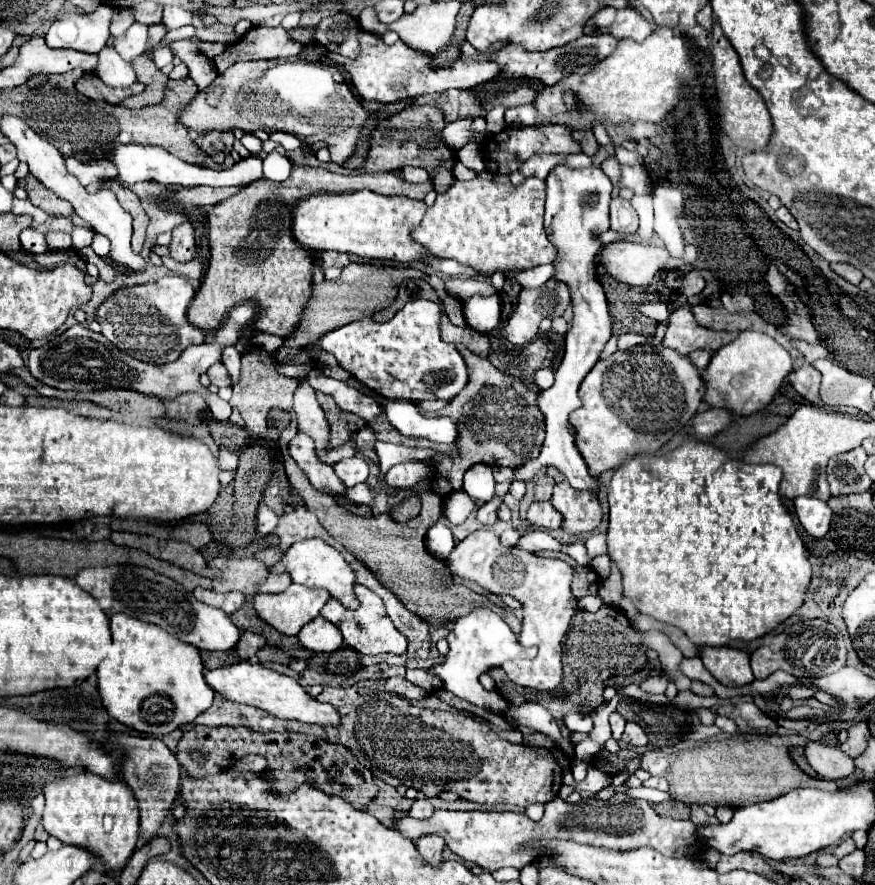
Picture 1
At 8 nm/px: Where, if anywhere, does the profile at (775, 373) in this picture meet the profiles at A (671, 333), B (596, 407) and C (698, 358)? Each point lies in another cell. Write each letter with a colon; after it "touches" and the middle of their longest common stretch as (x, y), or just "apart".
A: touches (726, 344)
B: touches (704, 387)
C: touches (708, 363)

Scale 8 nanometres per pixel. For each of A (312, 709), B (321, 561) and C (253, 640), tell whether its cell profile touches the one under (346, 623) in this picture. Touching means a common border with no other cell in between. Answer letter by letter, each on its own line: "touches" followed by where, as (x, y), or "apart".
A: apart
B: touches (354, 597)
C: apart

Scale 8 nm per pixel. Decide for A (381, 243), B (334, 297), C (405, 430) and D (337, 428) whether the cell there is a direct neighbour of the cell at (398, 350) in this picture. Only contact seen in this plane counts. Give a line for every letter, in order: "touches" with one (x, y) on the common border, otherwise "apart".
A: apart
B: touches (342, 325)
C: touches (401, 400)
D: apart

